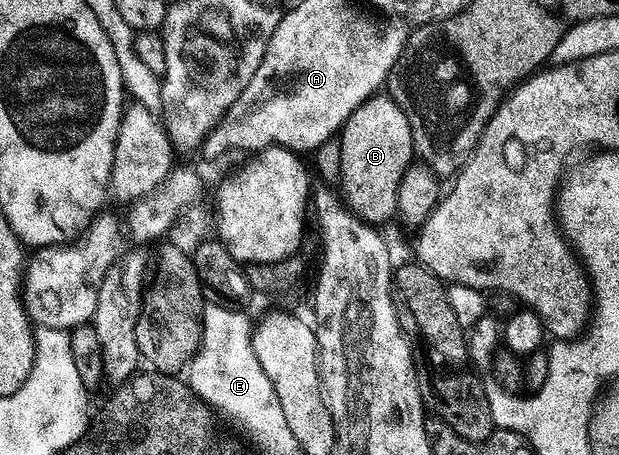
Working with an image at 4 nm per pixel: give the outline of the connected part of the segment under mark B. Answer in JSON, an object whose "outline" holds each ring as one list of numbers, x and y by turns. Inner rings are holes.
{"outline":[[373,94,350,114,338,133,342,168,339,187,349,208,361,220,388,220,396,212,398,182,413,163,412,127,402,110,387,94],[344,187,344,192,343,188]]}

